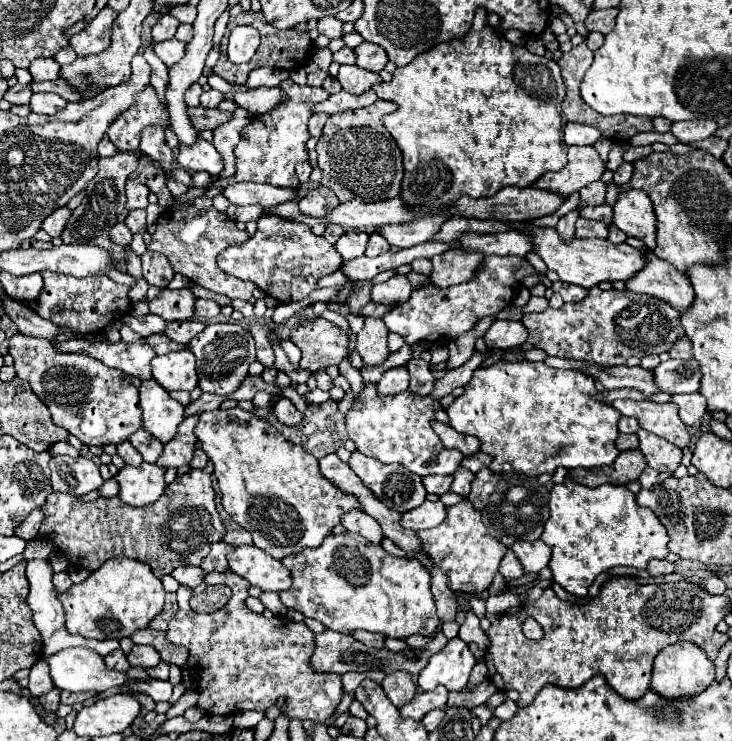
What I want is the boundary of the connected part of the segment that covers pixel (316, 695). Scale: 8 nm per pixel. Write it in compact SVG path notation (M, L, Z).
M233 571L207 573L205 583L227 585L233 591L227 605L215 613L193 613L189 604L193 592L180 585L176 592L179 610L167 629L167 639L187 647L189 655L197 659L197 707L207 715L235 715L249 709L267 711L277 699L283 699L281 713L287 719L323 723L331 717L341 701L343 685L339 675L315 675L311 671L309 657L315 647L315 633L305 623L267 619L249 611L245 607L249 583Z

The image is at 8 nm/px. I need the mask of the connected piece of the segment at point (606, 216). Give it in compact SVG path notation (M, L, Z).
M597 205L597 207L585 207L579 211L585 219L591 219L591 221L603 221L605 225L611 225L613 221L613 209L611 205Z

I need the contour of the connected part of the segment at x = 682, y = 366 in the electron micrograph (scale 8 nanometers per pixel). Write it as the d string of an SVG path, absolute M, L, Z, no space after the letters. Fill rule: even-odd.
M669 359L659 363L653 371L653 381L663 393L695 393L699 391L701 371L695 359Z

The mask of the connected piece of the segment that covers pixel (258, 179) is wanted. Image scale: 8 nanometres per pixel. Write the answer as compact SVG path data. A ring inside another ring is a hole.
M291 79L281 81L283 103L267 115L255 115L249 125L243 127L241 141L235 147L237 171L229 183L237 181L253 181L253 183L269 183L285 189L299 189L299 179L295 175L295 165L299 161L307 161L307 121L311 117L311 105L327 99L331 93L323 87L297 85Z

